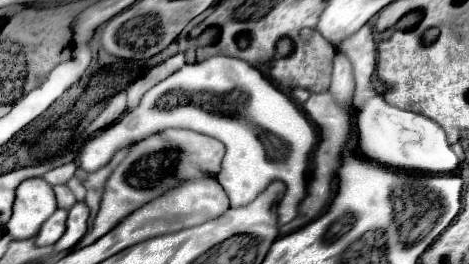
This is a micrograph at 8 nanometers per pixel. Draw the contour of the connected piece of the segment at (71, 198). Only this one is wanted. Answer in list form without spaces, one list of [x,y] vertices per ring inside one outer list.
[[[57,185],[55,193],[57,193],[57,201],[59,201],[61,209],[69,209],[69,207],[73,207],[73,203],[77,203],[75,195],[71,193],[71,189],[67,185]]]

